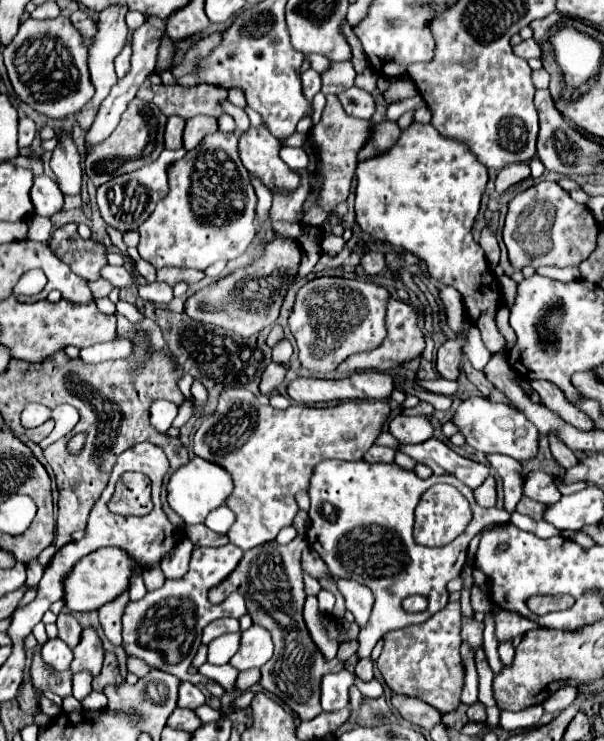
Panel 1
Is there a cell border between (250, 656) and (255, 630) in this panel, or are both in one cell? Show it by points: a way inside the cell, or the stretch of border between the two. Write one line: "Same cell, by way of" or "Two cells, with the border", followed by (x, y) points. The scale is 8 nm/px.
Same cell, by way of (257, 644)

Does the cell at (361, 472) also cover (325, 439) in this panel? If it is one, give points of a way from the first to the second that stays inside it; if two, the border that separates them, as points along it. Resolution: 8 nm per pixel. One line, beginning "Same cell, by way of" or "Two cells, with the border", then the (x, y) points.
Two cells, with the border (307, 491), (311, 483), (311, 476), (315, 468), (322, 461), (337, 459), (358, 462), (363, 460)

